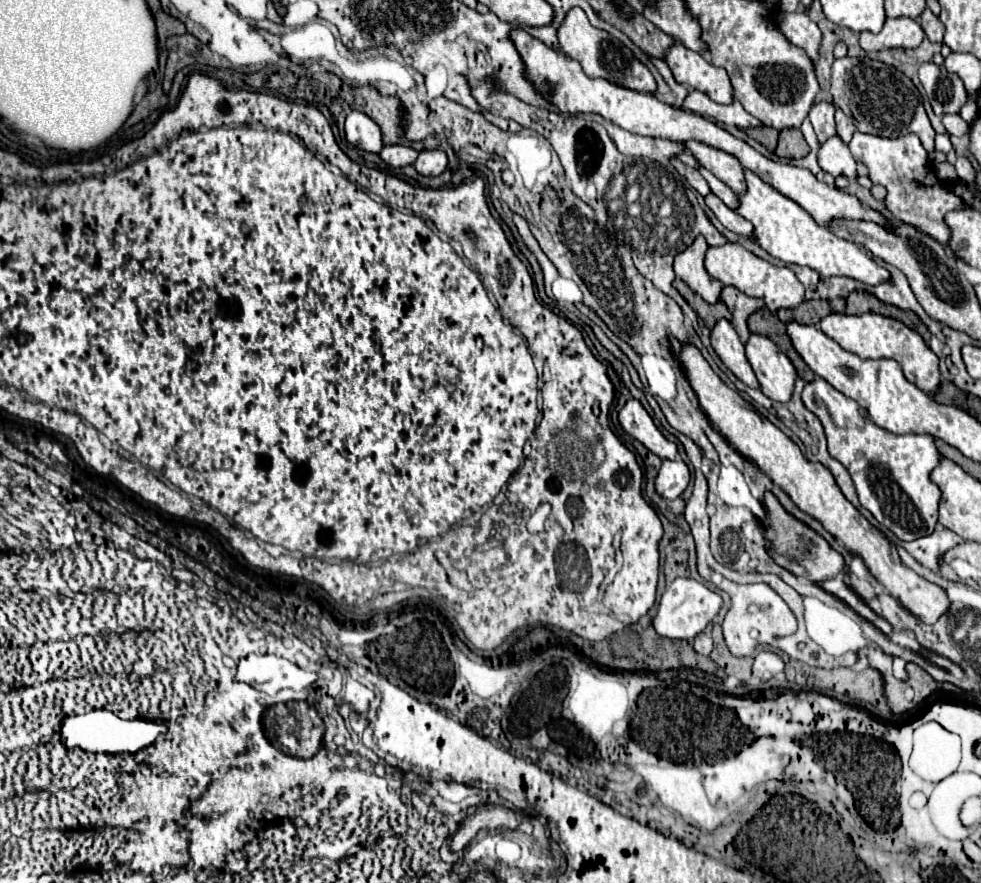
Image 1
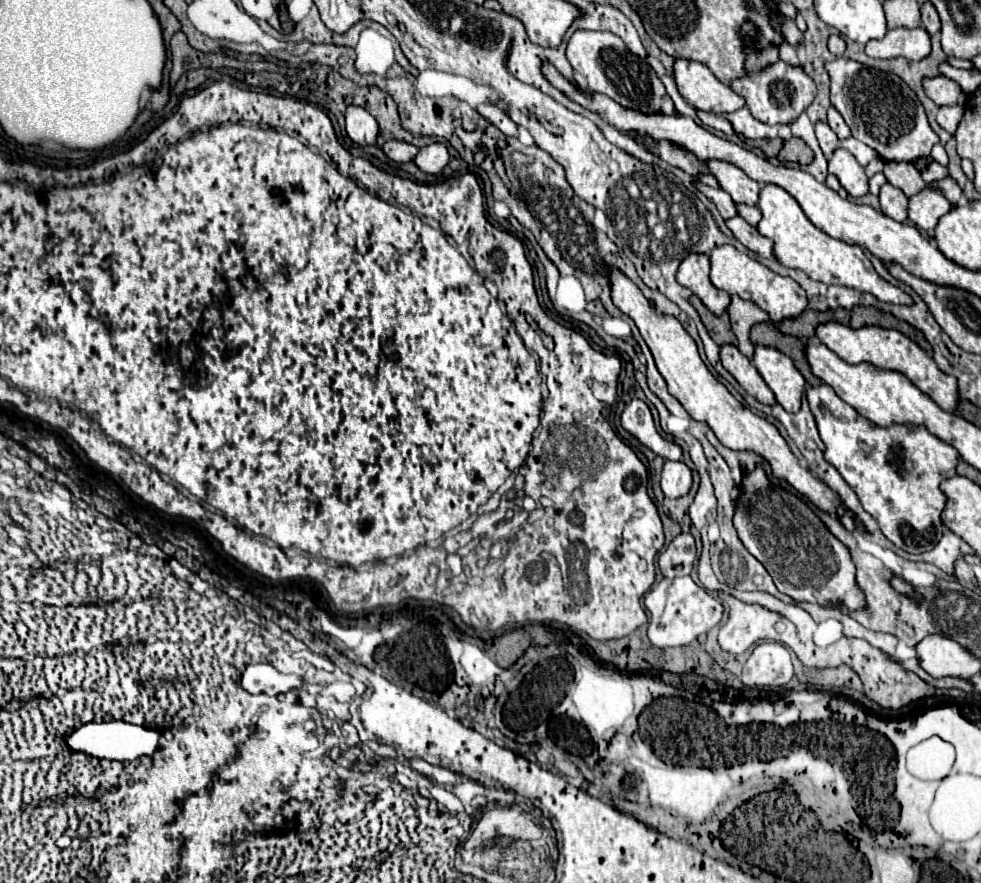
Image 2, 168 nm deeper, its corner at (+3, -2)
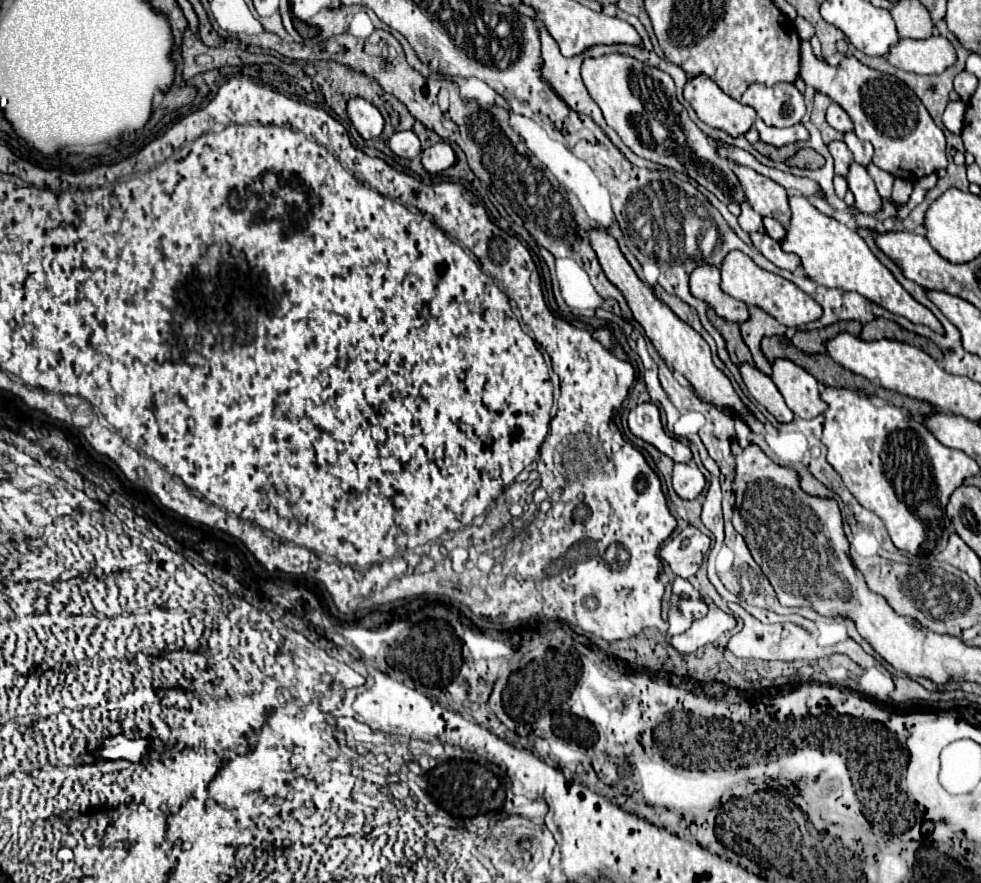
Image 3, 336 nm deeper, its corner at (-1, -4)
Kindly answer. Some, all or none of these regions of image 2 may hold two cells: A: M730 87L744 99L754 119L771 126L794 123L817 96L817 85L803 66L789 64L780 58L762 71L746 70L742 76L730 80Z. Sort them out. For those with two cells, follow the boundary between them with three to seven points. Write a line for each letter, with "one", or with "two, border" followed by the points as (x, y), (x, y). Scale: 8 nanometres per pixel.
A: one

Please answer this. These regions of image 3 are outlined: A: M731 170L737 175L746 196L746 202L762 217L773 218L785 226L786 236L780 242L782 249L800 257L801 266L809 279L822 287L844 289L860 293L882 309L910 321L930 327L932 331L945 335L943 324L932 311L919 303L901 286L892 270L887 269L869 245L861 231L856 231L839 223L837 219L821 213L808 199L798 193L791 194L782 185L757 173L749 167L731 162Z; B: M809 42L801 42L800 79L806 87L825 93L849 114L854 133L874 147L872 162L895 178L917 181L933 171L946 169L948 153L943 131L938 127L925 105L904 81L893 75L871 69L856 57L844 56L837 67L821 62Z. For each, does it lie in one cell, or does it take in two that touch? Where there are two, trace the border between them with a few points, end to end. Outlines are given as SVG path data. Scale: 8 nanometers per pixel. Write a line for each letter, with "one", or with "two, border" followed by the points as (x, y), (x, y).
A: two, border (791, 194), (788, 197), (791, 216), (785, 226)
B: one

